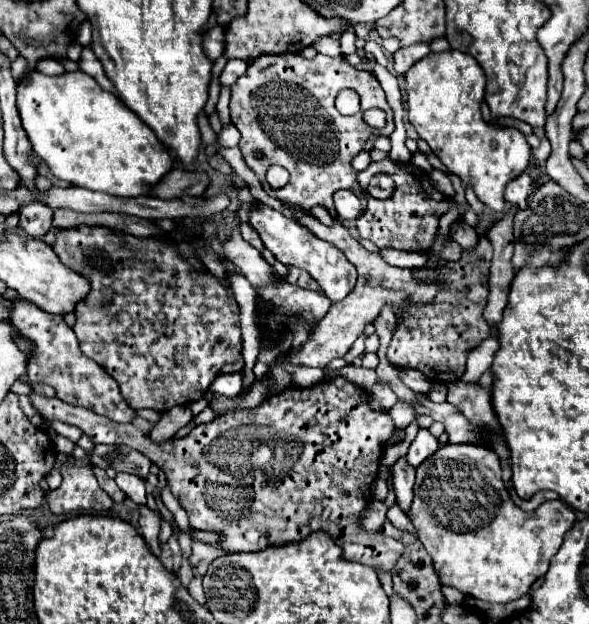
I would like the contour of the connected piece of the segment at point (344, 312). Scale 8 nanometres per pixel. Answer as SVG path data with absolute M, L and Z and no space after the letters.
M284 203L288 209L292 209L292 213L298 217L298 221L308 227L316 237L336 245L338 249L346 251L346 257L356 265L358 269L358 283L356 287L362 287L362 293L356 289L352 291L344 301L340 303L332 303L330 311L326 313L326 317L316 325L312 337L308 339L308 343L302 347L302 351L298 353L288 353L288 361L294 365L306 365L306 367L326 367L332 359L336 357L344 357L350 351L354 341L360 337L360 333L364 331L364 327L372 321L376 321L376 317L380 315L384 305L390 305L392 311L396 315L400 315L406 307L406 301L416 303L416 305L428 305L434 301L436 293L438 293L438 281L436 279L428 279L428 277L416 277L416 273L412 269L400 269L400 267L392 267L388 265L378 253L368 253L350 233L348 229L334 219L332 225L324 225L320 223L316 217L312 217L310 213L304 213L298 205L290 205Z

